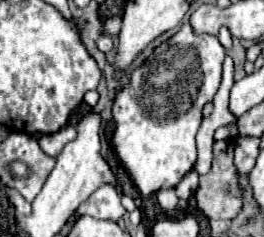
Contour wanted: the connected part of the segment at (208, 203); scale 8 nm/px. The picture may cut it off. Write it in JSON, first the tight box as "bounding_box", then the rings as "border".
{"bounding_box":[195,140,243,220],"border":[[[233,140],[215,142],[213,144],[213,164],[211,164],[211,170],[205,176],[199,176],[199,188],[195,192],[195,200],[197,200],[197,208],[207,218],[225,218],[225,220],[231,220],[243,208],[243,198],[241,198],[237,168],[233,164],[233,150],[235,150],[235,142]]]}

